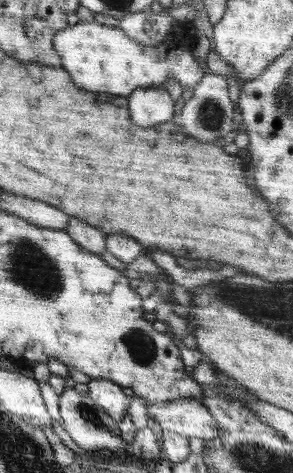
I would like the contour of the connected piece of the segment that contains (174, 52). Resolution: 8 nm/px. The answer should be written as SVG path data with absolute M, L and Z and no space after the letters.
M79 21L77 24L68 26L54 37L54 46L59 57L63 59L62 68L71 74L75 85L90 92L107 92L108 94L130 96L135 89L140 87L166 86L169 78L174 77L182 87L191 87L202 81L204 73L202 67L194 61L190 51L178 41L178 35L154 46L144 46L132 39L119 27L112 27L94 21Z

